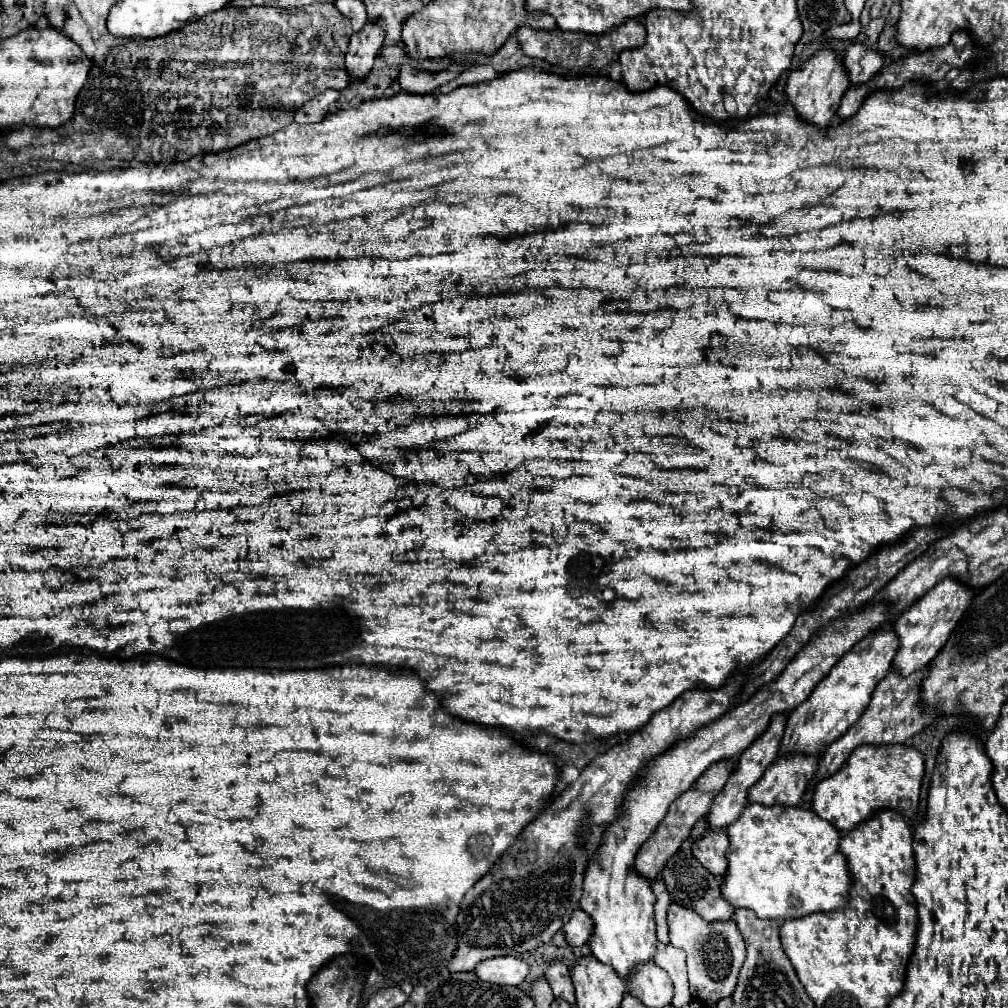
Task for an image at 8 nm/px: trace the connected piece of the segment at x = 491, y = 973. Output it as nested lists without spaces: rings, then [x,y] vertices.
[[[500,956],[492,960],[482,960],[472,970],[480,980],[500,986],[520,986],[528,976],[528,964],[522,958]]]

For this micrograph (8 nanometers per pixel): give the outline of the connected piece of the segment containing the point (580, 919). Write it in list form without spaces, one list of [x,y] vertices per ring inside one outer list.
[[[578,908],[576,912],[572,912],[568,924],[564,924],[562,932],[570,946],[584,946],[592,932],[592,918],[586,912],[580,912]]]

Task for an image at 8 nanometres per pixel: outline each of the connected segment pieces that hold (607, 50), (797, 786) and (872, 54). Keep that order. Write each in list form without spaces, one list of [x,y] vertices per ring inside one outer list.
[[[626,20],[622,26],[610,30],[604,36],[576,36],[576,32],[562,32],[558,28],[552,32],[544,32],[544,30],[532,30],[528,26],[522,26],[520,30],[516,30],[516,36],[526,56],[546,60],[548,64],[560,66],[566,72],[576,72],[580,68],[604,68],[616,62],[622,50],[640,48],[646,40],[646,28],[638,20]]]
[[[780,756],[764,772],[764,776],[750,788],[748,802],[754,804],[780,804],[796,806],[812,778],[816,776],[816,764],[820,756]]]
[[[850,44],[844,52],[844,68],[848,68],[850,84],[866,84],[880,72],[884,56],[862,44]]]

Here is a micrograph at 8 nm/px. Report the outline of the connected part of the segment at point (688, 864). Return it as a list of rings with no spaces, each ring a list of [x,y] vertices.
[[[680,850],[664,864],[658,880],[664,880],[670,898],[686,908],[692,908],[694,912],[698,912],[704,920],[708,922],[716,922],[716,920],[730,920],[734,914],[734,908],[722,900],[720,896],[720,878],[712,876],[694,856],[686,856]]]

